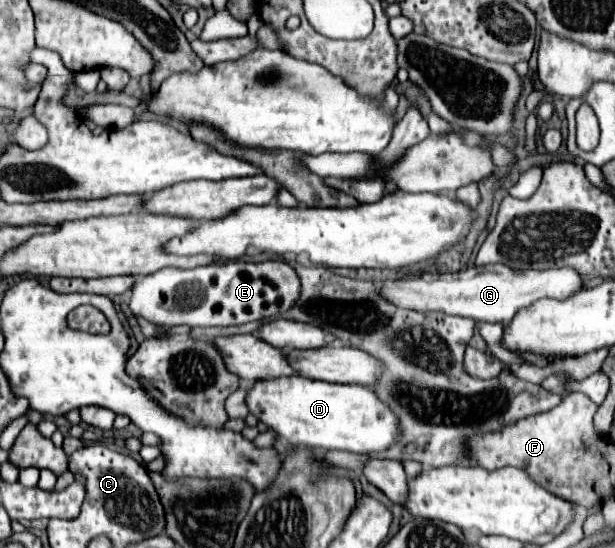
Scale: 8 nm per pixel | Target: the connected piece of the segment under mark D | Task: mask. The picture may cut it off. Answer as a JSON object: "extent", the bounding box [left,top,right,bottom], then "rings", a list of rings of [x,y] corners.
{"extent":[248,376,402,454],"rings":[[[304,376],[296,378],[270,378],[268,382],[256,382],[248,392],[248,408],[252,414],[258,416],[268,428],[272,428],[278,436],[286,438],[294,446],[308,446],[320,450],[346,450],[354,454],[368,454],[368,452],[384,452],[394,442],[398,442],[402,434],[402,426],[398,416],[384,404],[370,388],[356,386],[356,384],[330,384],[320,380],[310,380]]]}

